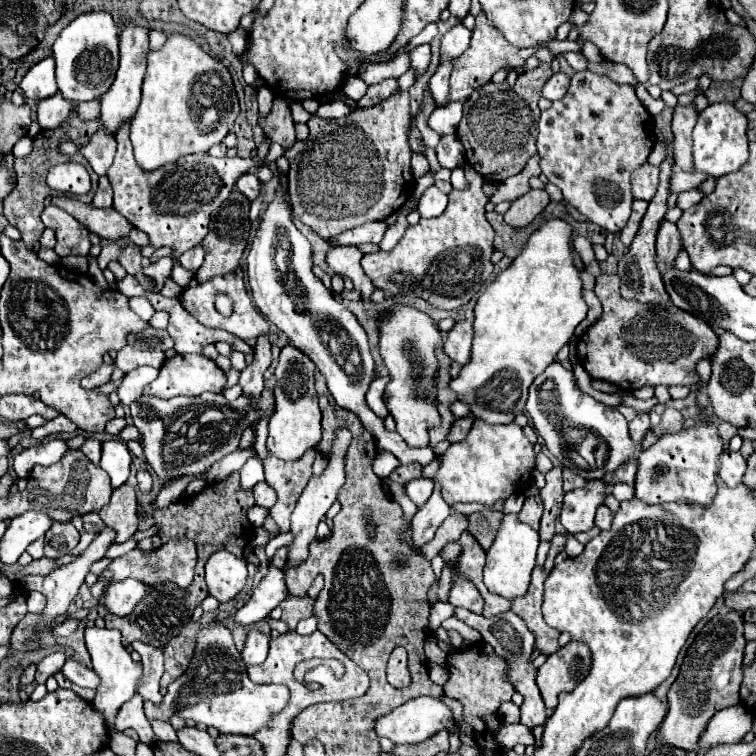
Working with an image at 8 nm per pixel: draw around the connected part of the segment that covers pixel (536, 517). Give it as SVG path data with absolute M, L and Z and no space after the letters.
M528 498L518 514L518 520L532 526L534 530L538 530L538 524L540 524L540 512L544 510L544 506L540 504L540 498Z

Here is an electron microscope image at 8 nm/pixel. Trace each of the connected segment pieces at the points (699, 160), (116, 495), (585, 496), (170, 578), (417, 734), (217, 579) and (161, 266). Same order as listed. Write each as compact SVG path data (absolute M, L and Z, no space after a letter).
M730 102L710 104L704 112L698 114L694 128L694 168L696 172L706 172L708 176L720 178L724 174L736 172L748 160L748 120L746 114L736 110Z
M124 484L112 492L112 500L108 506L100 510L100 518L106 526L118 530L116 540L118 544L126 542L138 530L138 516L136 516L136 492L132 486Z
M588 480L584 488L576 488L564 496L560 522L570 532L586 532L594 526L594 514L610 494L610 486L604 480Z
M170 540L152 554L144 554L138 548L134 548L132 552L112 560L110 570L114 570L114 580L134 578L145 584L174 582L180 588L188 588L188 584L194 578L194 566L196 566L196 546L192 544L192 540Z
M420 696L382 716L376 722L376 732L394 744L418 744L438 730L450 730L454 726L453 714L444 702Z
M214 552L206 562L208 592L220 602L232 600L244 588L246 578L246 560L230 552Z
M169 256L162 257L157 263L143 268L143 273L148 273L156 280L156 286L152 292L160 292L165 281L171 273L173 261Z

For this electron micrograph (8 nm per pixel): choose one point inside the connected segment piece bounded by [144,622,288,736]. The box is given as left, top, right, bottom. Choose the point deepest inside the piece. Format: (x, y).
(215, 690)

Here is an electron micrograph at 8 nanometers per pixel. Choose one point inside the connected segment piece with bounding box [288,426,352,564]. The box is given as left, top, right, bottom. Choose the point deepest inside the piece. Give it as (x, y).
(320, 493)

